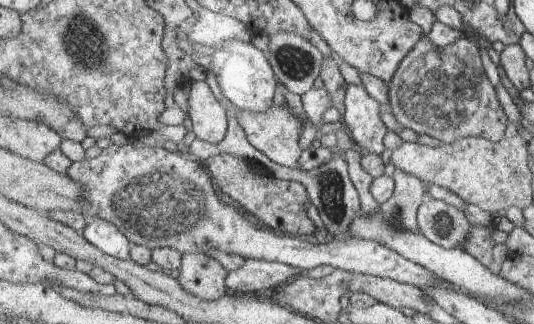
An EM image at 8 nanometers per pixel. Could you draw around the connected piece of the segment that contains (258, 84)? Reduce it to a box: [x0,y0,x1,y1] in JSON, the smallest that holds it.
[208,38,279,112]

